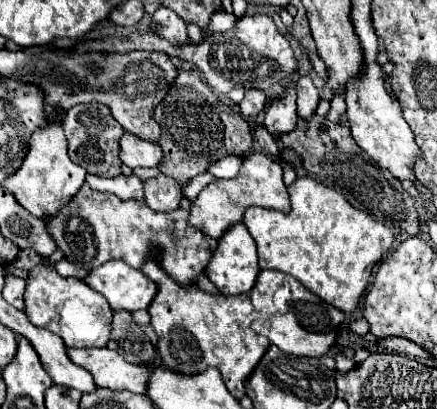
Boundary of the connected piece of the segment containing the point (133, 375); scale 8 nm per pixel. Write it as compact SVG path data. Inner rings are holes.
M68 349L68 357L80 367L94 375L98 387L108 387L112 391L146 393L148 377L154 365L132 365L110 349Z

